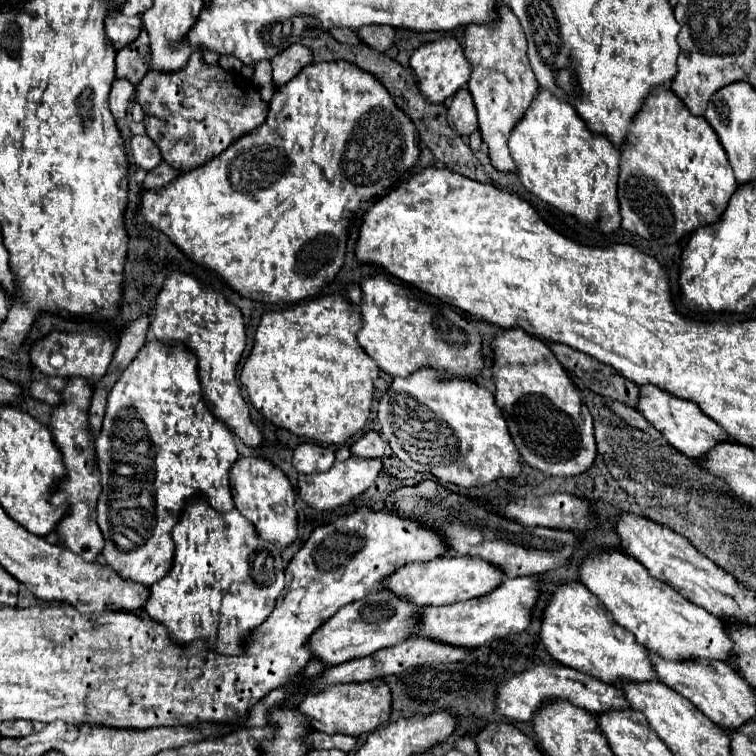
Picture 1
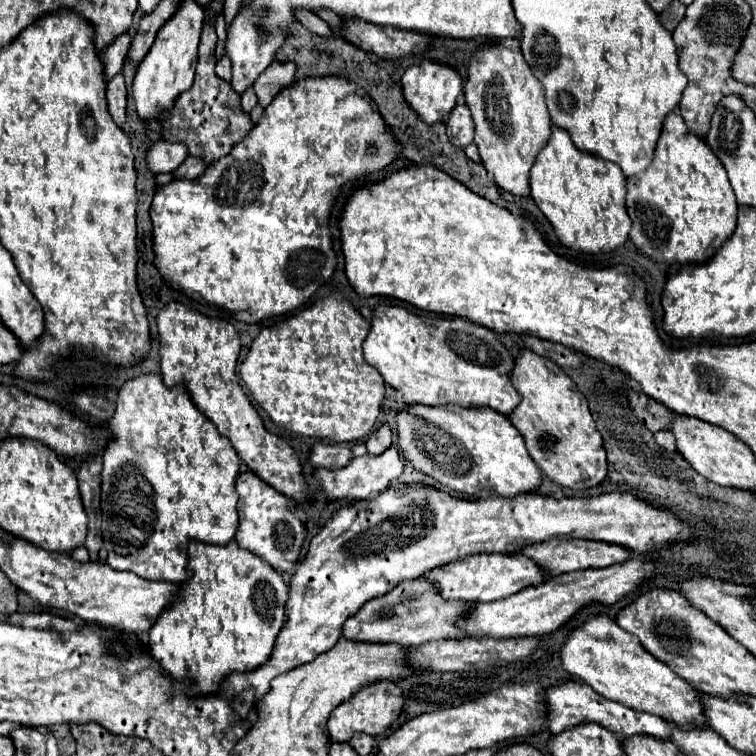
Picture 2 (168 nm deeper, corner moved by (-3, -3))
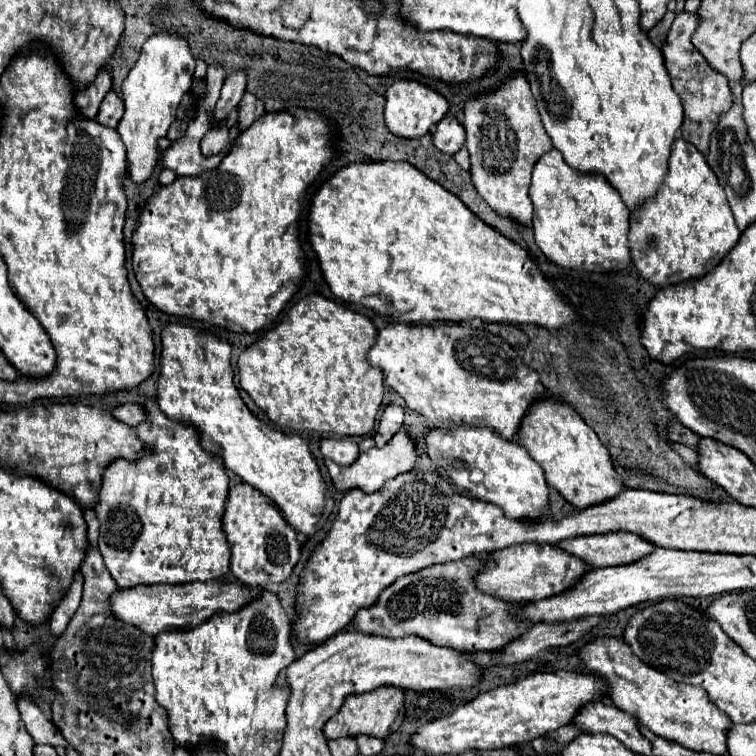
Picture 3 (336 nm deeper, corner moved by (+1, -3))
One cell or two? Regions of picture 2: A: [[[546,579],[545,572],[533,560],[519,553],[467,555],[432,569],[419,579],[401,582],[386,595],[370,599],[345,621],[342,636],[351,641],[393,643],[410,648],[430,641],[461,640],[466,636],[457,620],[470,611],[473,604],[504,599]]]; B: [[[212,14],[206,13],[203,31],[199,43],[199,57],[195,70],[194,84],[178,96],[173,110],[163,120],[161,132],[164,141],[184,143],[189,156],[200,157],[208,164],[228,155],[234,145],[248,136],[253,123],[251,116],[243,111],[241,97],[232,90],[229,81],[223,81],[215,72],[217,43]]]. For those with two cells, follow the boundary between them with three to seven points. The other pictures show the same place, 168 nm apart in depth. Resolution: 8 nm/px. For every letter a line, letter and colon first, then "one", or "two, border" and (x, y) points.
A: two, border (423, 575), (439, 589), (442, 596), (448, 599), (469, 601), (472, 604)
B: one

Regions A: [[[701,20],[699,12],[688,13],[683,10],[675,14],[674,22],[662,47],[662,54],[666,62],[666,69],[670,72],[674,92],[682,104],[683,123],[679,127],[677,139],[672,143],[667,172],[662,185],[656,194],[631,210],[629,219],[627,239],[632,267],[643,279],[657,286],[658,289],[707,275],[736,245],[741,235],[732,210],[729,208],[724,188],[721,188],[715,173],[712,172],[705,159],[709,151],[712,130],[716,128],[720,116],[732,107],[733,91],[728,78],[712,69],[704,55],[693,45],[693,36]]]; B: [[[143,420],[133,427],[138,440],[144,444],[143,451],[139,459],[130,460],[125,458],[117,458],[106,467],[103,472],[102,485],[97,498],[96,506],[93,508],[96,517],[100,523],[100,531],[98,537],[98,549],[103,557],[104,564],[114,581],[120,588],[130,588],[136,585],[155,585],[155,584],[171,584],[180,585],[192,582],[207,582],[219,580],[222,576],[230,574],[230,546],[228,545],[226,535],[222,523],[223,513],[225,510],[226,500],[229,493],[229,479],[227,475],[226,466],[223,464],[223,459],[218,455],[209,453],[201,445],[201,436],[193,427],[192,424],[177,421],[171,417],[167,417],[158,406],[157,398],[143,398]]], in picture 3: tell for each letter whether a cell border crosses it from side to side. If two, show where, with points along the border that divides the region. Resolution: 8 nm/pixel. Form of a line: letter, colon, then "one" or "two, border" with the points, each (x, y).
A: two, border (678, 135), (682, 135), (705, 155)
B: one

